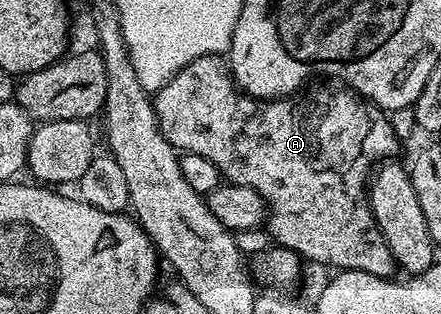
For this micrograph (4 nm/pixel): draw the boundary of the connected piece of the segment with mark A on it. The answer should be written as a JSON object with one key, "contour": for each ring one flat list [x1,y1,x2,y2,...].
{"contour":[[221,56,201,57,188,67,184,67,179,73,176,73,164,87,160,87,158,92,153,94,154,111,160,131,169,145,182,153,191,153,192,155,204,155,204,159,216,163,216,167,222,172,223,178,229,184,243,185,250,187,258,192,260,199,265,205,265,212,268,216,265,218,265,228,270,228,270,233,275,237,277,244,284,249,291,249,297,253,299,258,315,261,318,265,335,265,335,270,355,269,364,271,368,275,376,275,387,279,393,278,396,273,394,256,392,251,388,251,388,243,376,223,374,213,370,209,370,199,368,196,368,182,372,176,372,167,385,162,398,149,398,137,394,134,394,129,390,126,390,121,385,112,367,101,365,97,358,96,353,89,349,87,334,87,338,89,322,89,319,93,306,93,301,95,291,95,281,99,259,99,257,97,248,97,234,83,234,77,230,74,229,64]]}

